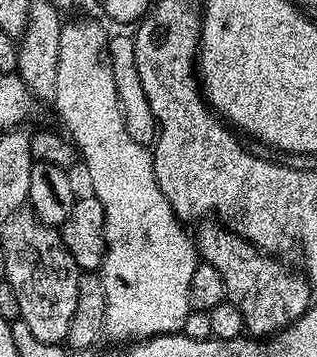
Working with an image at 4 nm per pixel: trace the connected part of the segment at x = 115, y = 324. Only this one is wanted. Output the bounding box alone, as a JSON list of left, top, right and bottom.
[51,19,198,341]

